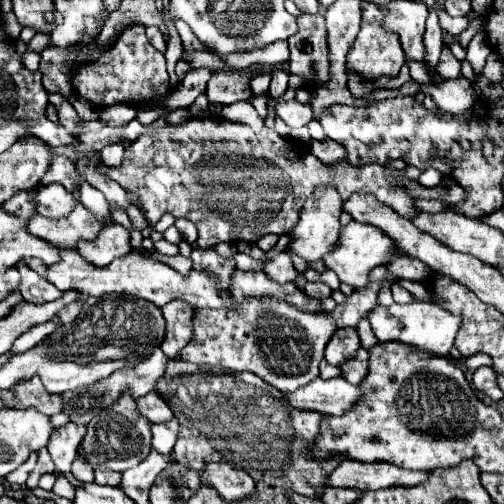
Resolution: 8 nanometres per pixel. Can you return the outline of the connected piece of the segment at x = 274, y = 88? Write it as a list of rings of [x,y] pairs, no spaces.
[[[277,69],[271,73],[271,87],[269,87],[269,97],[271,99],[279,99],[283,97],[283,93],[287,91],[287,83],[289,83],[289,73],[285,69]]]

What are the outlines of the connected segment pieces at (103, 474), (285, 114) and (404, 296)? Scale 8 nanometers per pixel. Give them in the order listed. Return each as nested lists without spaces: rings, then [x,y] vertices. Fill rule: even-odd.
[[[97,469],[95,471],[95,481],[101,485],[118,486],[121,481],[121,473],[115,471],[107,471],[105,469]]]
[[[291,99],[291,101],[279,101],[279,117],[289,127],[302,127],[313,119],[313,114],[310,105]]]
[[[393,283],[391,291],[395,303],[411,303],[411,301],[413,301],[413,295],[411,295],[409,291],[405,291],[405,289],[397,283]]]

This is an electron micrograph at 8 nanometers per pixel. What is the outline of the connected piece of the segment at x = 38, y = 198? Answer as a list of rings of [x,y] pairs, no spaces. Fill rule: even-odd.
[[[51,183],[45,187],[39,185],[35,191],[29,193],[29,199],[35,201],[37,213],[45,217],[65,217],[77,205],[75,197],[65,191],[59,183]]]

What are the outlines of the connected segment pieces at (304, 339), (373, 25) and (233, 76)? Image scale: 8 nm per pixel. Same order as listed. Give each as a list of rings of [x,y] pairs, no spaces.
[[[201,247],[193,249],[191,259],[193,269],[207,271],[219,283],[225,307],[199,309],[193,313],[193,339],[179,353],[179,357],[195,365],[219,365],[235,373],[251,371],[283,393],[299,389],[319,377],[319,363],[331,335],[343,327],[357,327],[369,309],[377,305],[381,283],[387,279],[385,267],[373,269],[373,273],[369,273],[369,283],[361,289],[355,289],[353,295],[333,311],[305,313],[301,309],[293,309],[293,305],[287,305],[287,301],[273,301],[273,297],[265,297],[265,301],[247,297],[235,307],[235,299],[231,297],[229,289],[235,271],[235,259],[221,257],[217,251]]]
[[[361,1],[363,7],[363,21],[361,21],[361,31],[357,33],[357,39],[347,55],[347,73],[357,73],[363,81],[367,83],[375,83],[381,77],[397,77],[403,63],[405,63],[405,53],[401,49],[399,37],[393,33],[387,33],[381,27],[381,19],[383,19],[383,11],[369,3],[369,1]]]
[[[247,67],[247,69],[231,69],[231,70],[216,70],[213,72],[209,83],[207,83],[207,99],[211,105],[231,105],[231,103],[237,103],[237,101],[245,101],[251,97],[251,87],[249,87],[249,81],[251,77],[255,75],[255,71],[259,69],[253,69],[253,67]]]

